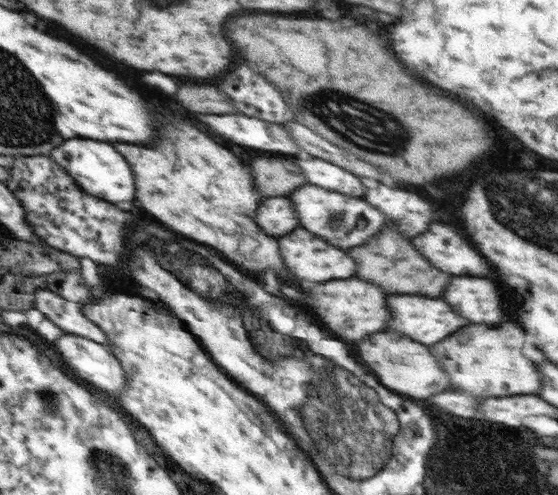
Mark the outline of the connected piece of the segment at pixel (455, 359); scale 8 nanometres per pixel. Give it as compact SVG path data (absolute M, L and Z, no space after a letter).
M504 322L496 326L474 324L456 332L462 334L454 334L436 345L430 345L430 350L434 348L434 357L438 356L442 369L448 373L448 390L460 390L480 395L484 399L519 394L536 395L542 388L542 374L538 366L522 352L526 332L518 322Z

